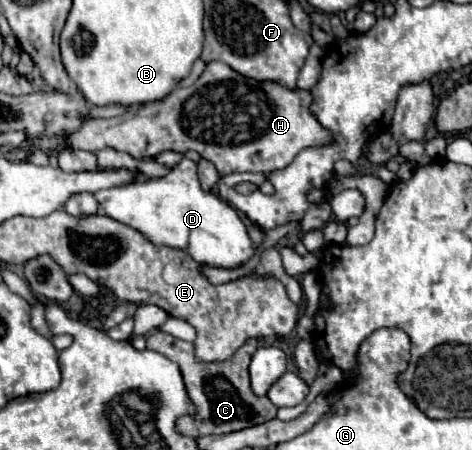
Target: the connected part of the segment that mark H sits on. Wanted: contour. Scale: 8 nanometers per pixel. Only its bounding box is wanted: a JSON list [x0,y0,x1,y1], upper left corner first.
[66,61,334,175]

